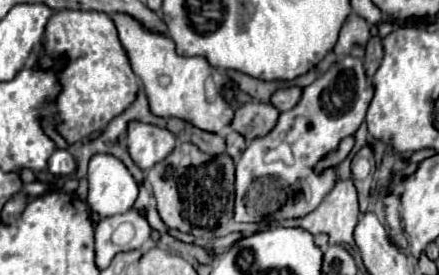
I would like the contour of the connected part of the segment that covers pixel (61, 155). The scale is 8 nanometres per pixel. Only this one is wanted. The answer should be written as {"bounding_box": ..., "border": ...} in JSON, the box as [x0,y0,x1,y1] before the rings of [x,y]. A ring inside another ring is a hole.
{"bounding_box":[48,149,76,175],"border":[[[56,149],[48,159],[48,171],[54,175],[72,175],[76,161],[68,149]]]}

